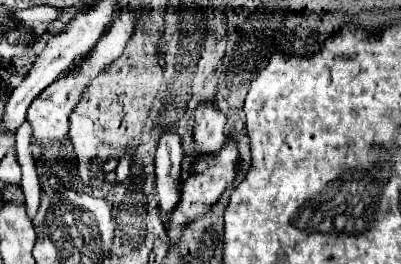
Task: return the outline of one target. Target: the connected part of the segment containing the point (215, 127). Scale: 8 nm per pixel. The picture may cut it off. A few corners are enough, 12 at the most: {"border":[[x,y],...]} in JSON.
{"border":[[208,102],[194,116],[194,154],[226,142],[226,116]]}

